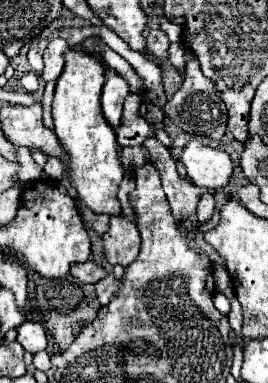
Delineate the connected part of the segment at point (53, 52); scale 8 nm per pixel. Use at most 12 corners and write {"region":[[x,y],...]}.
{"region":[[53,38],[43,52],[45,82],[57,80],[65,64],[63,52],[69,46]]}

